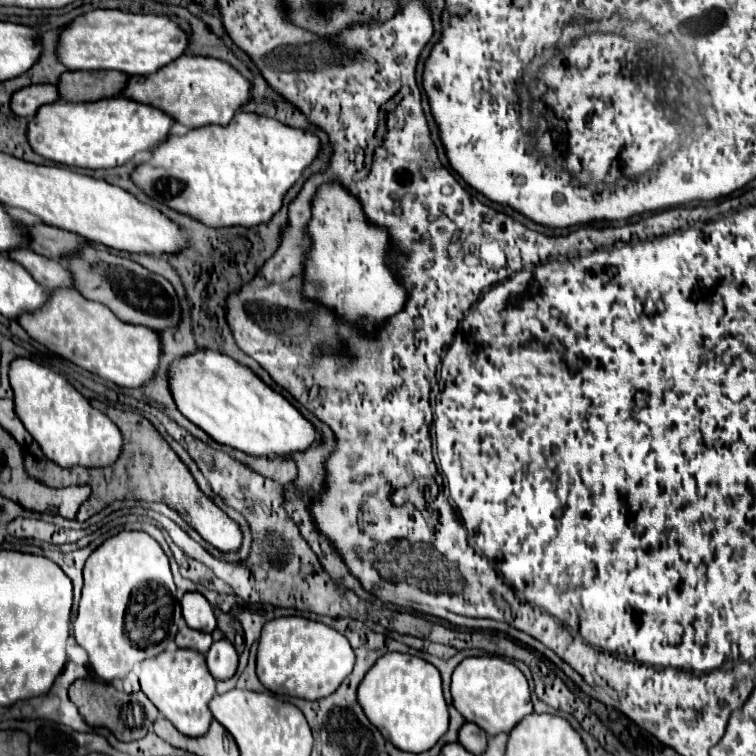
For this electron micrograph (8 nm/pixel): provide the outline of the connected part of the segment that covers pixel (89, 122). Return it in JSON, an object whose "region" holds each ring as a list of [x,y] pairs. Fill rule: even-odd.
{"region":[[[112,96],[108,100],[96,100],[88,104],[58,100],[56,104],[44,104],[44,108],[40,108],[40,112],[36,112],[36,116],[28,122],[28,142],[32,144],[32,150],[36,154],[52,162],[60,162],[76,168],[112,168],[112,166],[124,164],[136,152],[150,150],[152,146],[162,142],[168,136],[170,126],[172,126],[172,120],[162,110],[156,110],[148,104],[134,102],[124,96],[118,96],[118,98]]]}

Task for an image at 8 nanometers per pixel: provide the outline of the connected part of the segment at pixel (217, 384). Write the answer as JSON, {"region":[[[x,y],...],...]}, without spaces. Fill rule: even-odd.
{"region":[[[196,350],[194,354],[174,362],[168,368],[168,388],[178,406],[178,410],[202,428],[208,436],[212,436],[220,444],[228,444],[236,450],[242,450],[252,456],[290,456],[290,452],[302,452],[310,448],[310,444],[320,440],[320,432],[312,428],[312,424],[278,392],[266,386],[248,366],[236,364],[236,360],[218,354],[214,350]]]}

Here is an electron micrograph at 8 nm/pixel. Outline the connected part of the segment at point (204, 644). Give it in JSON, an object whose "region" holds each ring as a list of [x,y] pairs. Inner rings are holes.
{"region":[[[188,626],[180,628],[180,632],[176,634],[176,646],[178,648],[190,648],[190,650],[198,650],[202,654],[208,652],[208,648],[212,646],[212,636],[200,630],[192,630]]]}

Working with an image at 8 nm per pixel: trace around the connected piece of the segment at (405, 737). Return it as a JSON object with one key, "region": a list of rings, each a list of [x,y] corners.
{"region":[[[388,652],[378,658],[374,668],[368,670],[368,676],[360,682],[356,698],[384,740],[404,752],[426,752],[448,730],[448,704],[442,696],[440,672],[418,656]]]}

